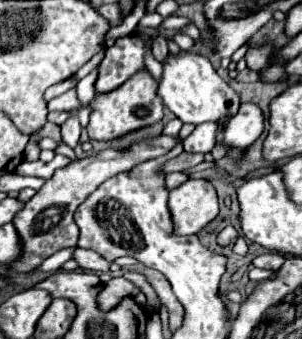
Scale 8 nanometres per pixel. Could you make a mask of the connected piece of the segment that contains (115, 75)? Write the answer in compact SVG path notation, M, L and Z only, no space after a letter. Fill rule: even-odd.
M127 35L115 41L105 51L105 57L99 65L99 79L95 83L97 93L105 93L115 89L117 85L125 83L133 73L145 67L145 43L135 35Z

